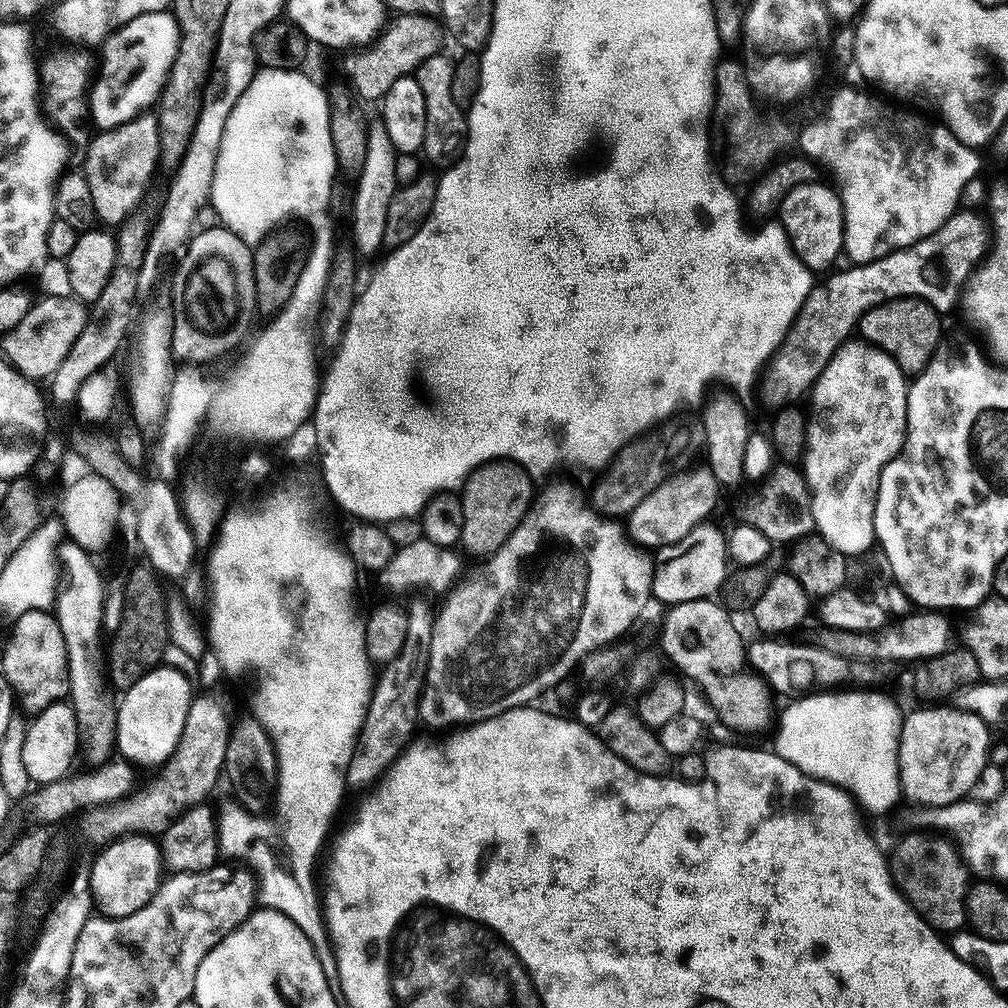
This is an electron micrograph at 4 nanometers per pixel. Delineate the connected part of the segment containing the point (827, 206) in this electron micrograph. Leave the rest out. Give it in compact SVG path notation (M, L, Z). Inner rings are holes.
M820 183L794 186L778 205L778 223L786 230L793 254L814 274L820 274L823 268L831 269L831 264L841 259L844 250L844 211L840 194L835 187Z

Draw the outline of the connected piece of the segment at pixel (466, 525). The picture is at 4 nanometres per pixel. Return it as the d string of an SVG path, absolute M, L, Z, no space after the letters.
M494 460L475 468L469 474L459 493L462 506L462 534L459 547L465 548L472 556L487 558L510 538L510 534L520 525L522 518L532 506L534 499L533 477L528 475L521 464L513 460Z

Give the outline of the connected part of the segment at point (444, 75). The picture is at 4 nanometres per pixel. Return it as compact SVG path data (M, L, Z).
M447 54L431 56L418 66L414 73L418 86L422 86L422 98L426 98L426 138L422 149L425 161L439 166L450 166L460 160L468 138L468 119L465 111L454 102L454 78L456 66Z

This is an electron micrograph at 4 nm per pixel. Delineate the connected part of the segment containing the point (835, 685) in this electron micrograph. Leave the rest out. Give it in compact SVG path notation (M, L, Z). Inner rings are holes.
M760 638L764 640L756 640L747 645L746 660L750 665L751 671L757 676L761 676L768 683L769 689L775 692L796 692L792 694L808 694L813 690L836 690L844 684L852 676L853 661L846 657L840 657L837 653L830 653L819 646L811 648L808 644L782 644L776 642L774 638Z

